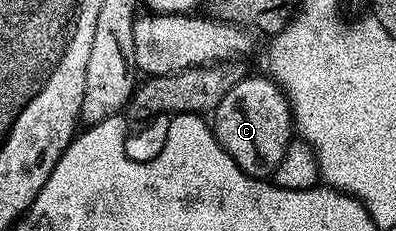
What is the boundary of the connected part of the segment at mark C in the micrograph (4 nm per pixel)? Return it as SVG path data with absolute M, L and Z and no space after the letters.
M240 77L231 91L215 105L213 111L213 129L215 138L233 156L233 160L254 178L264 180L274 175L285 148L293 141L293 119L291 106L283 95L283 89L270 77Z

